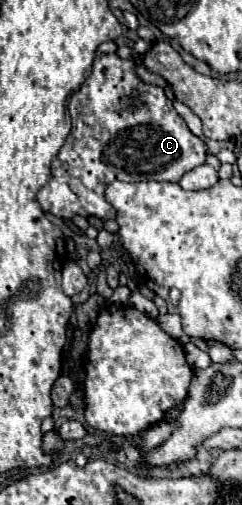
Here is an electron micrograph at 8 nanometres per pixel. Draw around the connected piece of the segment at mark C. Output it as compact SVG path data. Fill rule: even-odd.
M117 54L97 56L91 76L81 86L81 90L69 98L67 109L73 125L72 136L67 136L67 142L53 162L53 180L37 192L37 202L45 212L51 212L59 218L73 218L79 214L85 218L95 216L101 220L111 220L115 218L115 208L105 200L105 188L113 180L179 182L183 174L187 174L195 166L205 164L207 144L187 128L185 120L175 112L173 102L165 96L165 90L143 82L137 76L135 68L137 66L133 60L123 60Z

